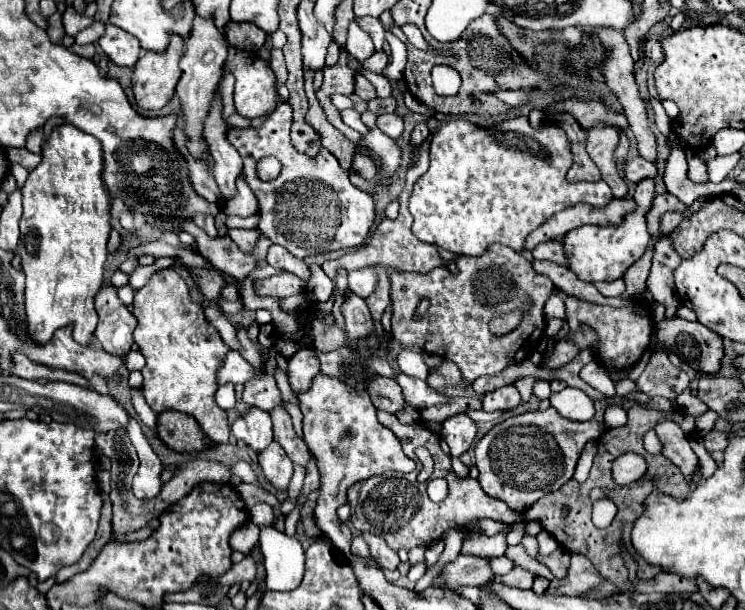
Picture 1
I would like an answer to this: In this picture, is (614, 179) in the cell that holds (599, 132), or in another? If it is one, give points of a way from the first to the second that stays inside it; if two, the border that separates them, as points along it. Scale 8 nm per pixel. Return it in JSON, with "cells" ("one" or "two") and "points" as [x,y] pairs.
{"cells":"one","points":[[606,156]]}

